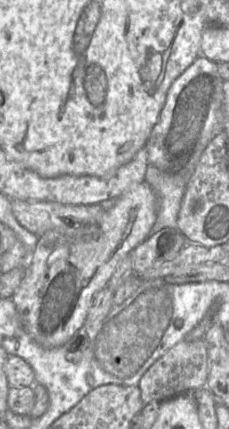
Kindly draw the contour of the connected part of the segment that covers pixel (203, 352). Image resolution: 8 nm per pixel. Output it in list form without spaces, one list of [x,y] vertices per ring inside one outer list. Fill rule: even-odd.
[[[183,339],[157,359],[141,377],[138,387],[144,404],[165,401],[178,394],[205,387],[209,373],[208,354],[203,339]]]

